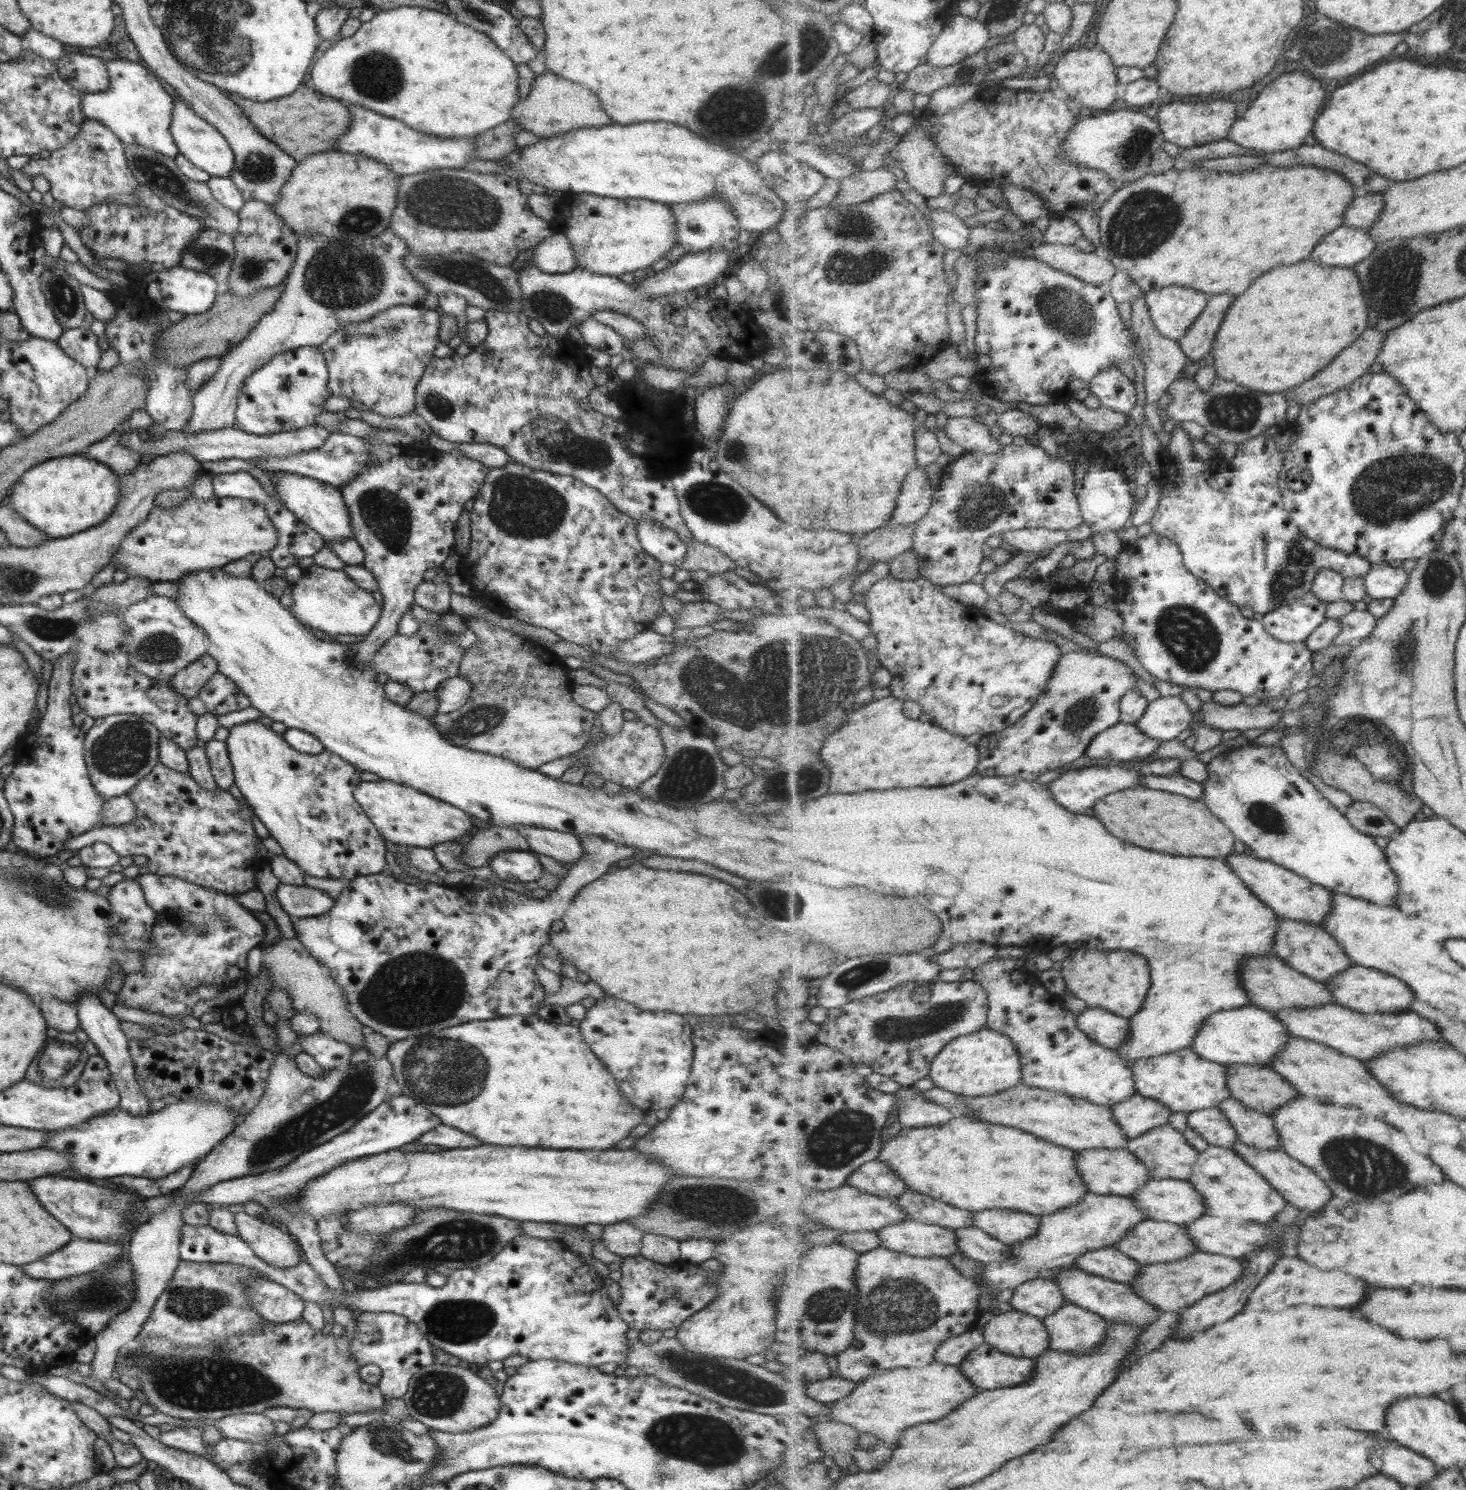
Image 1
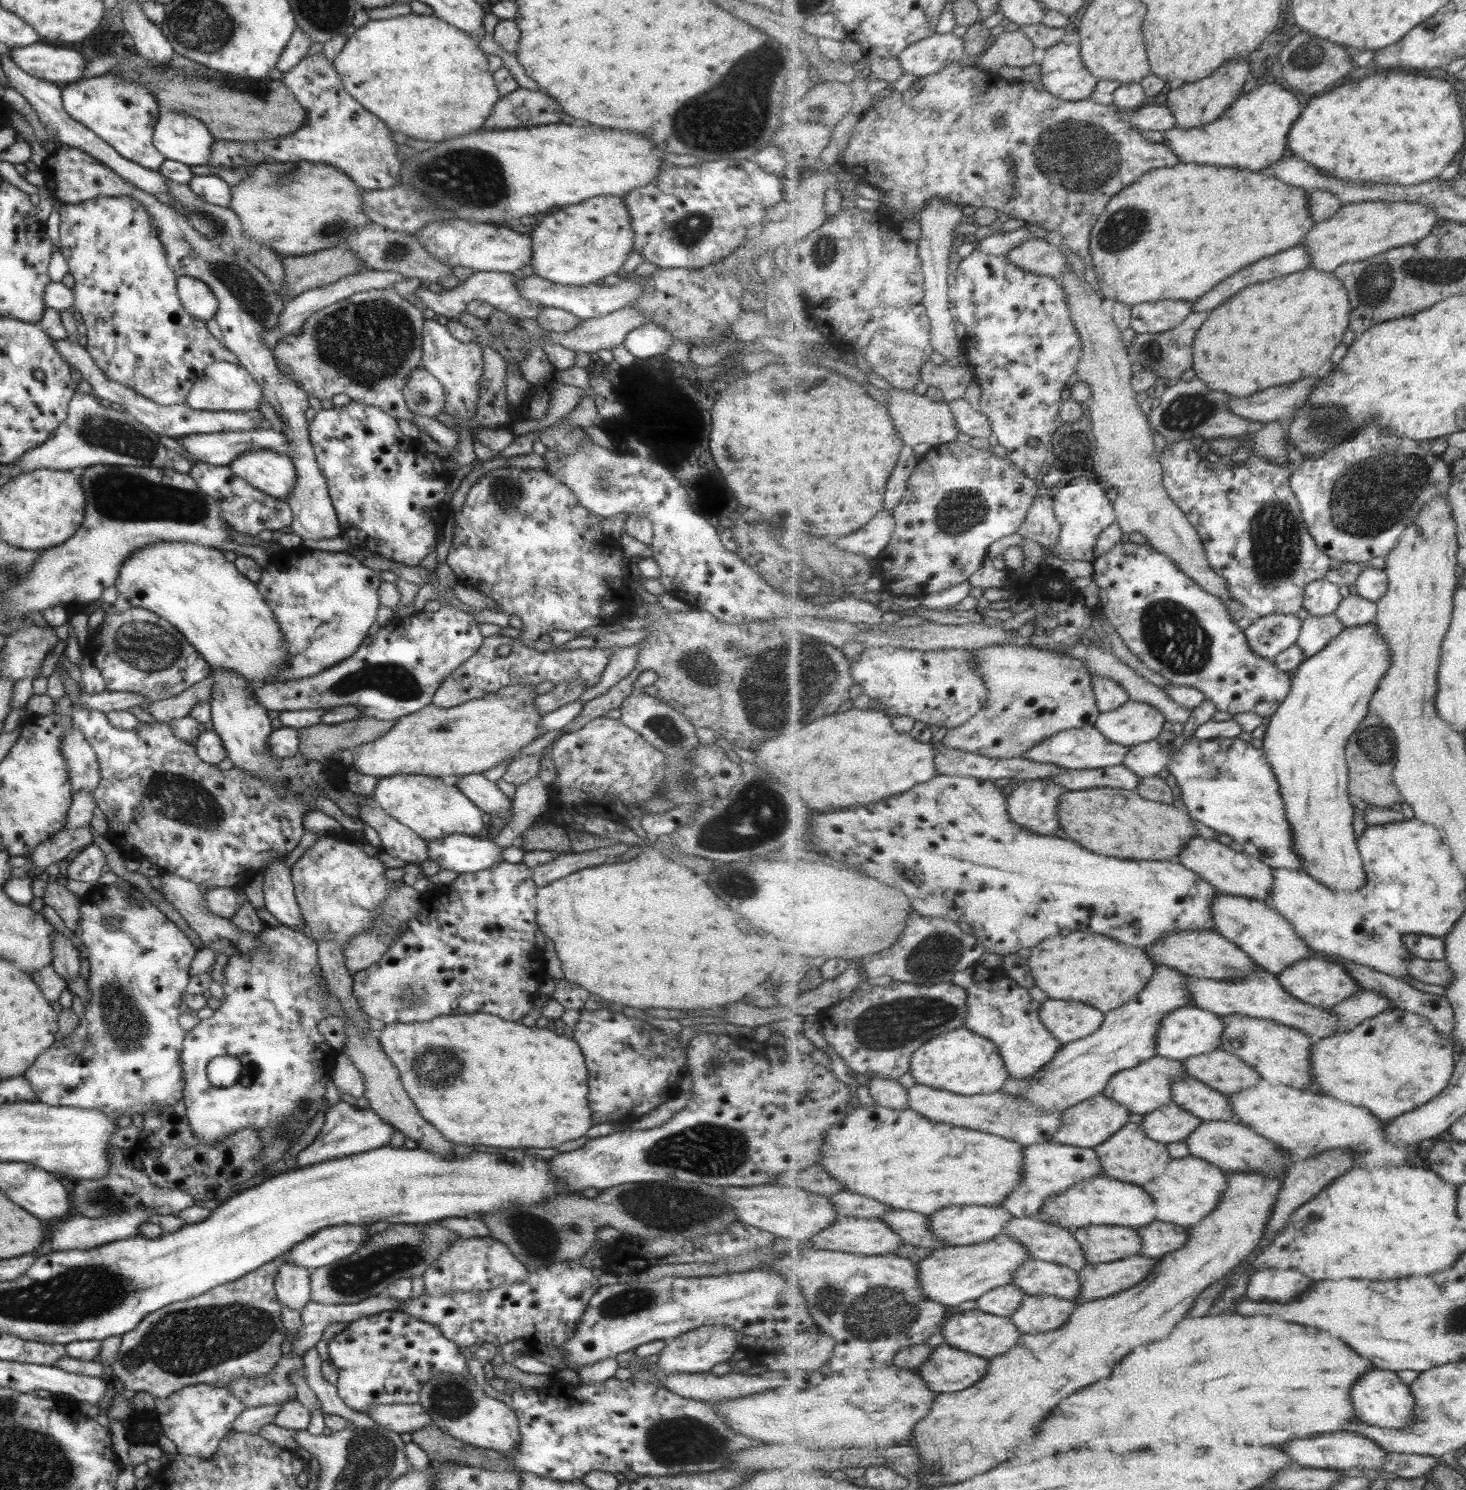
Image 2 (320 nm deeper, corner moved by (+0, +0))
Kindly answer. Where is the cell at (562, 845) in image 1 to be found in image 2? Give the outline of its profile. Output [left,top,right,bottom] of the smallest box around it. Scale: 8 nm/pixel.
[454,774,511,816]

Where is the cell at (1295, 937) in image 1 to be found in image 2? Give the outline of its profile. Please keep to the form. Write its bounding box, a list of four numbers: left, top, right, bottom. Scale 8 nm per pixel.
[1214,893,1313,975]

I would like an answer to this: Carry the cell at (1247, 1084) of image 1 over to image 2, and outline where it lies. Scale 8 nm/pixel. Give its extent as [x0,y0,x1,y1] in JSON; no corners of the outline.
[1182,1049,1263,1095]

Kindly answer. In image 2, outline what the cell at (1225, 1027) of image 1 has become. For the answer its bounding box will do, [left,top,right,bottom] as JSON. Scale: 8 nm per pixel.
[1157,1004,1226,1060]

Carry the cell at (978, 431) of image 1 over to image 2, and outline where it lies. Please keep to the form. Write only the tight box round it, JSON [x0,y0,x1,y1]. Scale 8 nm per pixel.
[885,387,963,447]

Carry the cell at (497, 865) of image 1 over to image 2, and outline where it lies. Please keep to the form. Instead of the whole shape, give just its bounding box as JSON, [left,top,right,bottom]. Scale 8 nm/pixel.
[426,834,501,873]

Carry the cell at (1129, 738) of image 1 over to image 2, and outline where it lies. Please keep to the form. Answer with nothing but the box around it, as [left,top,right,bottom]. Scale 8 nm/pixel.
[1024,725,1131,770]

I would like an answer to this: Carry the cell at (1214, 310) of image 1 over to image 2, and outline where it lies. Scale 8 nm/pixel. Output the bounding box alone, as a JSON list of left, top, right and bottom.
[1128,312,1210,379]

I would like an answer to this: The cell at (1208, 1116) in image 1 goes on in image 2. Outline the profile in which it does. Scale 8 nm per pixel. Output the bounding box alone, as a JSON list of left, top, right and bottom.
[1143,1102,1203,1144]

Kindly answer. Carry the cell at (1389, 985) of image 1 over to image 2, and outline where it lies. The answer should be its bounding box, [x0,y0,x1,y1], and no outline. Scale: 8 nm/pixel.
[1278,956,1365,1010]

